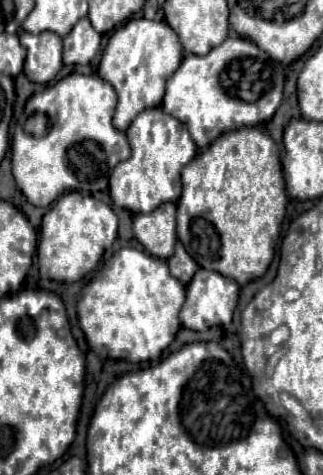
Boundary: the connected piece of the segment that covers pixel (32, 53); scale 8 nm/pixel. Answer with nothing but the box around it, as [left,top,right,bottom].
[20,31,62,83]

